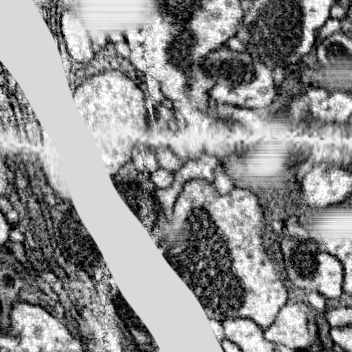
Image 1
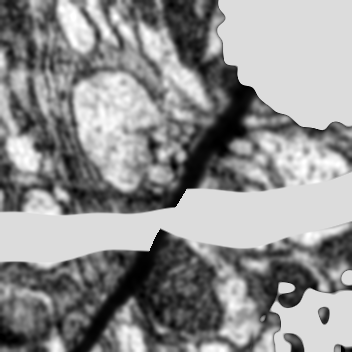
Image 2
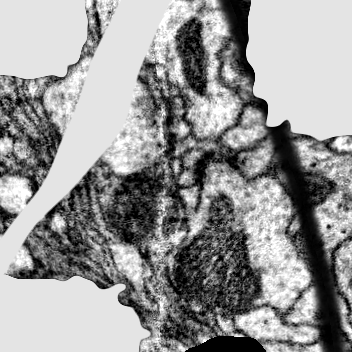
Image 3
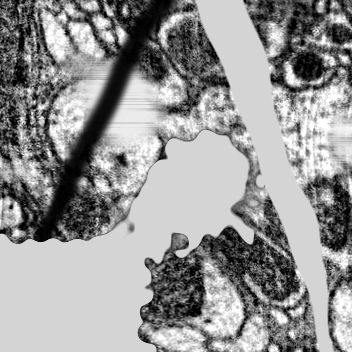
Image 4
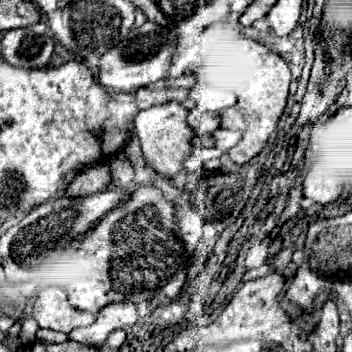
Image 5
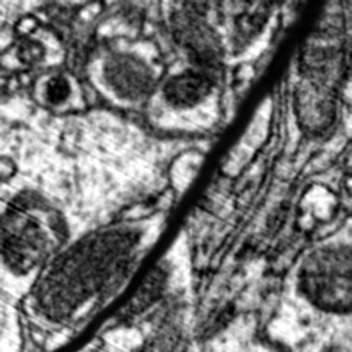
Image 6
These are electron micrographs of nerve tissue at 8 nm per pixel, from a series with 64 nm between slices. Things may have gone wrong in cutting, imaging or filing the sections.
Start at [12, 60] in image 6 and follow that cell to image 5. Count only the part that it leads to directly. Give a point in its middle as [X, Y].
[11, 12]

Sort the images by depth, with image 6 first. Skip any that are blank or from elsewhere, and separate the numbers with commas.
6, 4, 5, 2, 1, 3

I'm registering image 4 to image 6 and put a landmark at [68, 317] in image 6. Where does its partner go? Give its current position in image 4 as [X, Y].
[264, 299]

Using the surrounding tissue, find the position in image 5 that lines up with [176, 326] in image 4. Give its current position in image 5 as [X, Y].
[125, 303]

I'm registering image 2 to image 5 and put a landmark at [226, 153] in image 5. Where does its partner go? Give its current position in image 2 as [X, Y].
[140, 183]

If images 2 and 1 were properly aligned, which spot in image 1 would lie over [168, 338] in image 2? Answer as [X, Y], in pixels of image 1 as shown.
[141, 344]

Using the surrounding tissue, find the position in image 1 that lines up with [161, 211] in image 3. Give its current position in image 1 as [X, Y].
[144, 211]

